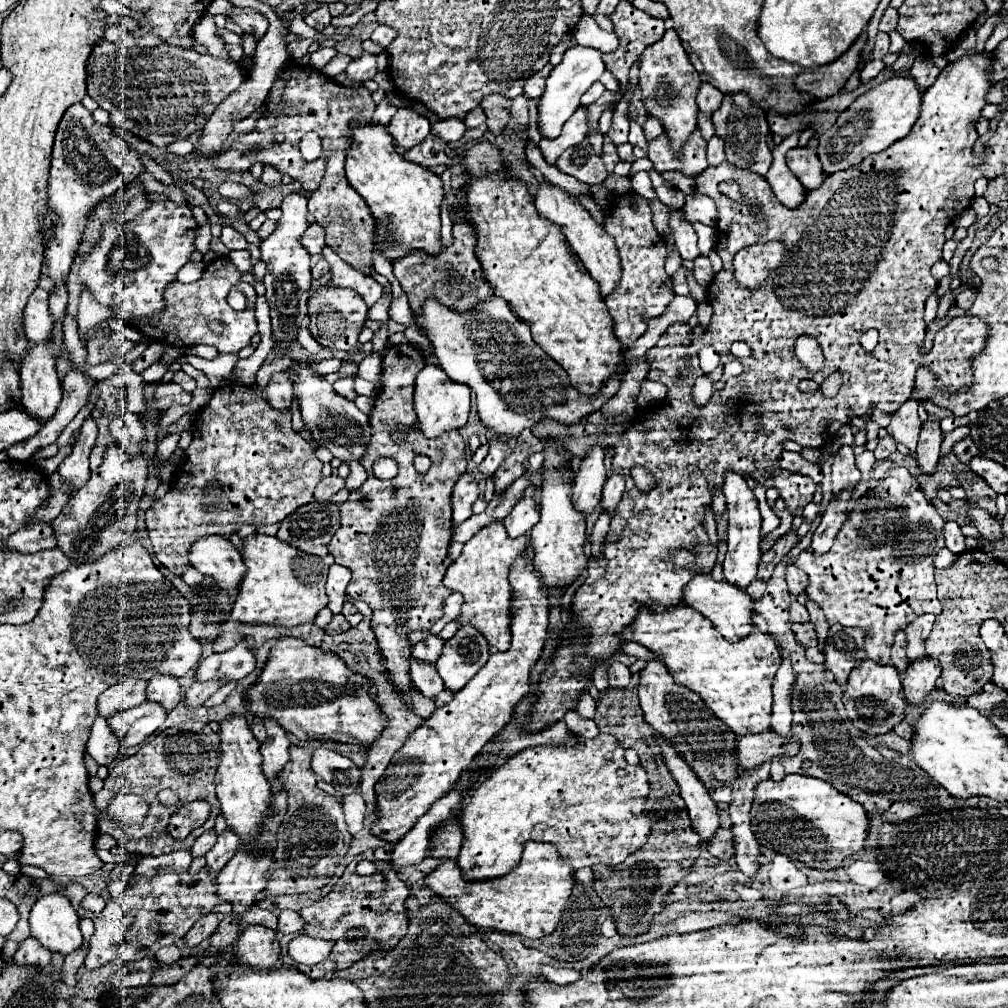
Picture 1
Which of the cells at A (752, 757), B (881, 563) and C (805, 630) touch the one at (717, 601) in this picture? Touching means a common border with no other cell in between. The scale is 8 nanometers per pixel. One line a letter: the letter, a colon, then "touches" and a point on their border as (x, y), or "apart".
A: apart
B: apart
C: apart

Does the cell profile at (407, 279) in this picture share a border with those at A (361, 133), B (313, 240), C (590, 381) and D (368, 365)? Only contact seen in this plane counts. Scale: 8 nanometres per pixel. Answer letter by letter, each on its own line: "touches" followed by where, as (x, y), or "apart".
A: touches (419, 249)
B: apart
C: touches (476, 242)
D: apart

